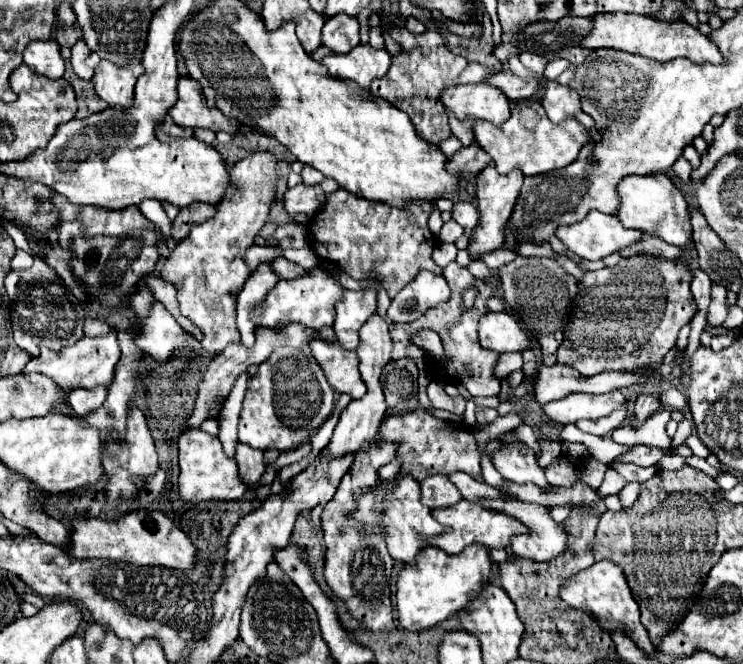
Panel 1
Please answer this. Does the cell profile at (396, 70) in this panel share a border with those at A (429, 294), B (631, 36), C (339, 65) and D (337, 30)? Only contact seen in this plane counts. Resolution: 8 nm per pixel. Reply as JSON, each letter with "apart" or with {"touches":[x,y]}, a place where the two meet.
{"A":"apart","B":"apart","C":{"touches":[383,74]},"D":"apart"}

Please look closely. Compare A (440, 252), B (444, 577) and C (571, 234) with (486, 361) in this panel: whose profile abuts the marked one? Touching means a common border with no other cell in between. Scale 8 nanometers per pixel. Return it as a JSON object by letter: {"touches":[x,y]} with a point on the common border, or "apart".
{"A":{"touches":[448,264]},"B":"apart","C":"apart"}

